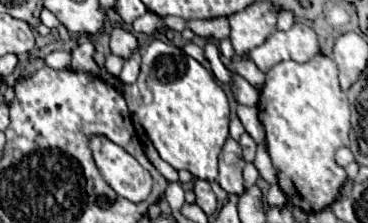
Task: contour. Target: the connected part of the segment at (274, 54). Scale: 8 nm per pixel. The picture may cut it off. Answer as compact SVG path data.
M295 21L293 27L289 31L273 31L263 45L255 47L249 51L249 57L255 61L255 65L261 69L261 71L267 71L269 67L277 65L279 61L297 61L297 63L305 63L309 61L313 55L319 53L319 41L317 41L317 35L311 27L307 27L303 21Z

